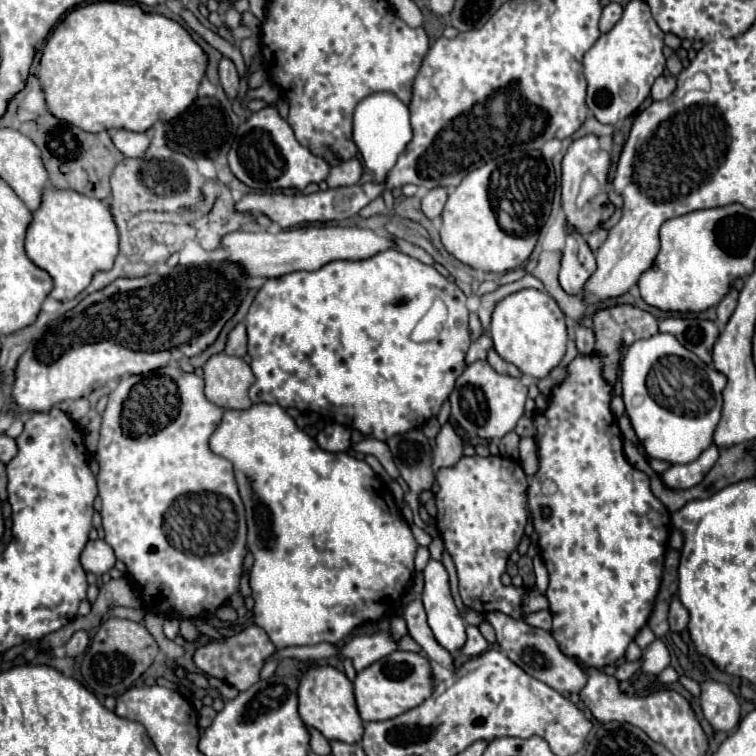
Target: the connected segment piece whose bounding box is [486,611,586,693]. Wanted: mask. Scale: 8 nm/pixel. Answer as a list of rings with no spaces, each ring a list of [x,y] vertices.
[[[498,611],[488,613],[486,621],[492,623],[492,627],[496,631],[498,645],[506,653],[506,657],[512,663],[516,663],[518,667],[522,667],[530,677],[550,685],[552,689],[556,689],[560,693],[578,693],[586,685],[586,673],[558,649],[558,643],[554,641],[554,637],[548,631],[532,627],[526,621],[512,619]]]

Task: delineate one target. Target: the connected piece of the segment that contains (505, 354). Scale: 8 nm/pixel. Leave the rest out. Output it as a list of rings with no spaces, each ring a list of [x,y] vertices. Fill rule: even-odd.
[[[522,289],[502,299],[492,313],[490,335],[496,353],[504,361],[514,363],[524,375],[538,379],[546,377],[562,361],[568,341],[564,313],[546,291],[538,289]]]

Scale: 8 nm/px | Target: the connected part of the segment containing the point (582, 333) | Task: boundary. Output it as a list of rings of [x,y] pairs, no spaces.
[[[576,325],[576,327],[574,327],[574,333],[576,333],[578,353],[580,353],[582,357],[588,357],[588,355],[594,351],[594,329]]]

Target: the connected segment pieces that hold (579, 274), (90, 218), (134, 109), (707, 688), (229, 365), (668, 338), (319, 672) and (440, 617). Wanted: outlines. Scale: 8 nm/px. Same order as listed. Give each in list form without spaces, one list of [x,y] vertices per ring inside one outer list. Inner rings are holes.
[[[566,227],[566,247],[562,251],[562,267],[560,267],[560,285],[568,295],[578,295],[594,273],[596,261],[592,251],[586,245],[586,239],[578,235],[574,229]]]
[[[46,187],[42,193],[42,203],[36,211],[32,211],[32,223],[28,225],[28,231],[26,231],[26,255],[36,267],[44,269],[52,277],[54,289],[50,291],[48,297],[54,297],[58,301],[74,299],[78,293],[82,293],[90,285],[92,275],[98,269],[108,271],[118,255],[118,231],[110,215],[110,209],[102,201],[76,193],[72,189]]]
[[[94,1],[72,9],[50,33],[36,77],[42,83],[48,111],[54,117],[74,123],[90,133],[100,133],[112,127],[142,133],[150,129],[158,117],[170,121],[184,113],[196,99],[196,89],[204,71],[204,51],[176,21],[164,15],[146,13],[140,5],[124,1]]]
[[[704,681],[700,683],[700,705],[706,721],[716,731],[732,731],[740,721],[738,697],[726,683]]]
[[[226,353],[212,355],[204,365],[206,397],[222,409],[248,409],[252,405],[248,389],[254,383],[250,365]]]
[[[656,333],[650,339],[634,341],[626,349],[626,357],[620,369],[620,383],[622,383],[622,399],[626,405],[626,415],[630,417],[630,425],[636,431],[636,437],[646,449],[648,457],[662,459],[668,463],[692,463],[706,447],[710,447],[712,435],[720,421],[722,389],[726,385],[726,377],[712,365],[702,363],[696,355],[684,349],[678,343],[678,339],[674,339],[674,335]],[[670,355],[692,361],[702,375],[696,377],[694,387],[682,387],[682,403],[670,403],[670,407],[660,407],[650,399],[646,391],[646,375],[658,359]]]
[[[330,665],[310,667],[306,673],[298,677],[296,693],[298,693],[298,713],[306,725],[318,729],[328,741],[344,741],[344,743],[360,741],[362,719],[354,703],[352,681],[342,671]]]
[[[428,561],[424,569],[424,591],[420,599],[428,613],[428,625],[436,641],[450,653],[456,653],[466,643],[466,623],[456,609],[454,597],[450,593],[450,577],[442,561]]]

